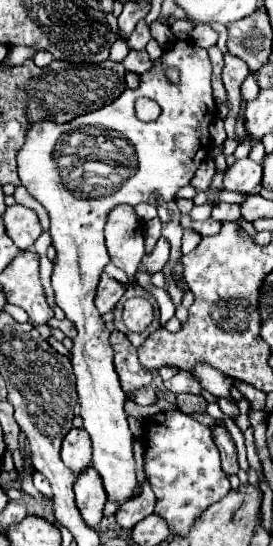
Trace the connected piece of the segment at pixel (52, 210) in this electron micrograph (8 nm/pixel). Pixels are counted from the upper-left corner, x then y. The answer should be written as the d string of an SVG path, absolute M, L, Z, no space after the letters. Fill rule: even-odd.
M176 40L170 50L162 54L162 66L152 68L150 72L140 76L140 86L136 90L126 88L110 106L102 110L94 110L90 114L82 114L66 124L56 124L54 120L30 122L26 132L26 142L18 150L18 176L28 194L38 200L48 216L50 216L50 236L52 246L56 248L56 260L52 270L52 290L56 296L56 304L64 310L66 318L76 326L78 334L72 346L72 368L76 374L76 390L80 400L80 416L84 420L84 430L90 436L94 448L94 468L102 478L108 500L124 504L132 498L136 488L136 462L132 456L132 432L128 428L128 418L124 412L126 394L120 386L118 374L112 364L112 346L108 342L110 332L102 322L100 312L94 306L94 294L98 286L98 278L104 266L110 262L106 244L104 244L104 224L110 210L118 204L136 206L140 202L148 202L160 206L176 198L176 192L186 186L198 166L208 158L212 148L208 126L216 118L216 104L212 98L210 86L210 58L208 52L196 46L192 40ZM176 68L180 72L180 84L174 84L166 78L166 70ZM140 96L150 96L162 108L162 114L156 122L142 122L134 114L134 102Z

